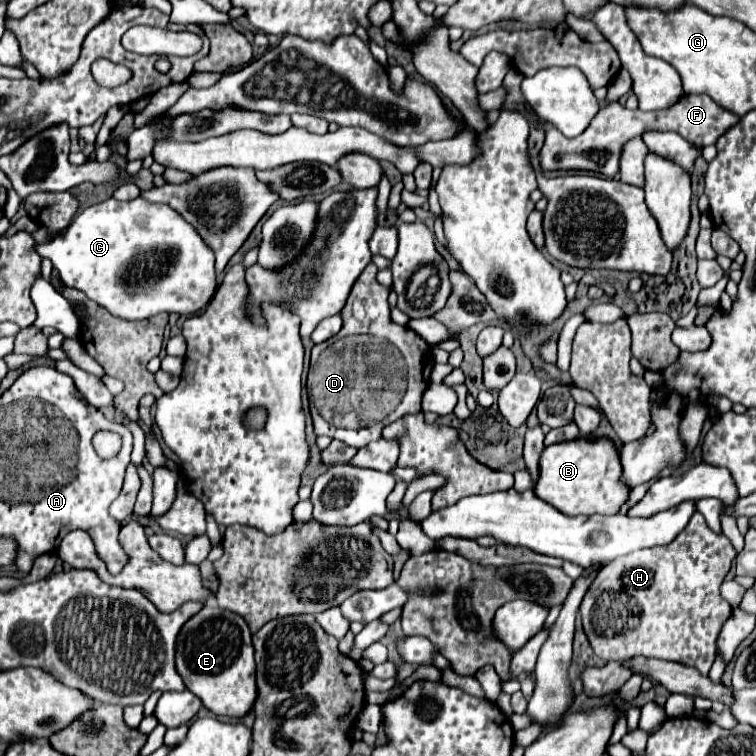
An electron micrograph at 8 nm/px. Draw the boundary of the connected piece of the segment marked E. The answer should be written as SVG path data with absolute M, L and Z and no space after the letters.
M206 603L188 619L176 639L176 671L188 691L192 691L206 709L224 717L244 717L256 695L252 635L242 617L218 605Z

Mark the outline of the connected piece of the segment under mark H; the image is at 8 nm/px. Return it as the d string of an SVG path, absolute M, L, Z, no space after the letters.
M694 511L686 529L672 543L646 551L634 551L604 565L602 571L598 571L598 577L590 583L580 605L584 631L594 653L604 661L618 663L640 655L658 657L696 667L702 675L708 675L714 661L714 641L732 613L730 603L720 595L720 585L728 575L734 557L736 549L728 537L714 533L706 525L702 513Z

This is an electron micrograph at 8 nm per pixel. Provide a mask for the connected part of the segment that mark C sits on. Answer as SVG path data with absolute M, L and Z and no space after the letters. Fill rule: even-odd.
M110 197L104 203L96 203L84 209L62 235L54 237L54 241L50 243L46 241L38 245L36 249L38 255L52 261L68 287L82 291L88 299L96 301L112 315L118 315L122 319L148 319L158 313L194 315L206 307L216 291L214 253L210 253L210 247L202 243L202 237L194 231L194 227L190 227L190 223L186 223L182 215L178 215L172 207L164 203L148 203L142 197L134 201L116 201L114 197ZM134 265L136 281L128 279L124 285L122 281L124 277L130 277L130 273L134 273Z

